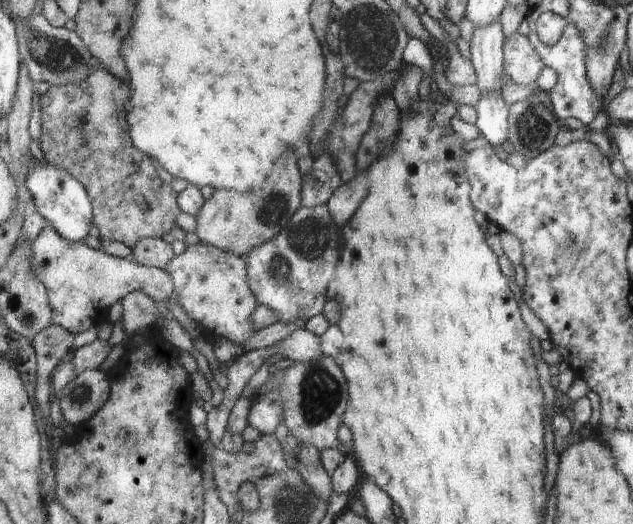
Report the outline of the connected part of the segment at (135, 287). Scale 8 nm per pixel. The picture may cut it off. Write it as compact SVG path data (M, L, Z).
M48 221L34 241L33 251L35 275L46 285L50 306L54 309L52 323L74 334L109 322L110 308L134 291L148 293L166 306L169 300L180 304L174 277L166 269L141 265L132 257L110 256L85 242L68 240Z

